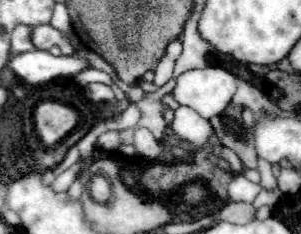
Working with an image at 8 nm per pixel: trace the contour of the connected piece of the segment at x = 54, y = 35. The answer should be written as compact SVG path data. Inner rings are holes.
M43 24L43 26L37 26L33 28L33 44L39 48L39 50L49 50L51 46L59 46L61 54L67 54L71 56L75 52L75 48L71 46L69 38L65 38L59 30L55 30L51 24Z

